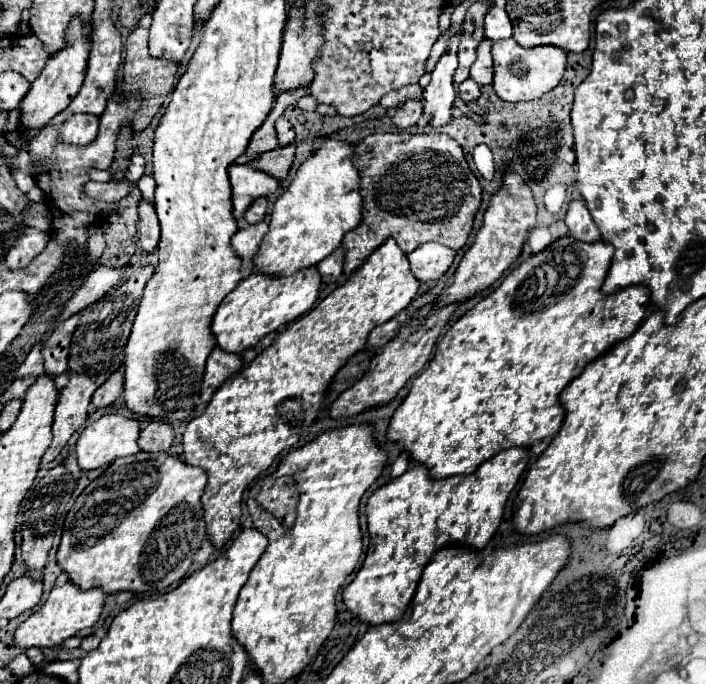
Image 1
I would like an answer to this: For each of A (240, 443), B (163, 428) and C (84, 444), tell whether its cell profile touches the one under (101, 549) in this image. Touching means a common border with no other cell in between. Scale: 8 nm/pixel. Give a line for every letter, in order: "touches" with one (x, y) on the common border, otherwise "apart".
A: touches (203, 490)
B: touches (152, 451)
C: touches (125, 456)

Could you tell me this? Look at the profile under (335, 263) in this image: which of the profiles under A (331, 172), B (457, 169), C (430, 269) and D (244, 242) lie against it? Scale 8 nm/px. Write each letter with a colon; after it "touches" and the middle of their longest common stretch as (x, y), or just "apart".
A: touches (329, 254)
B: touches (344, 259)
C: apart
D: apart

